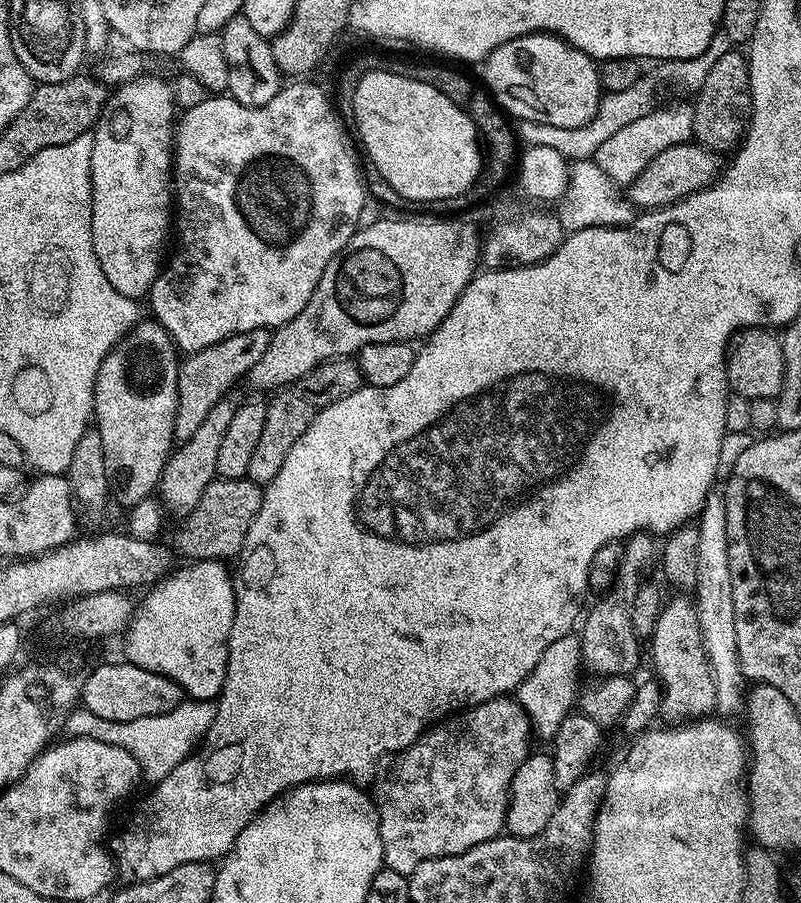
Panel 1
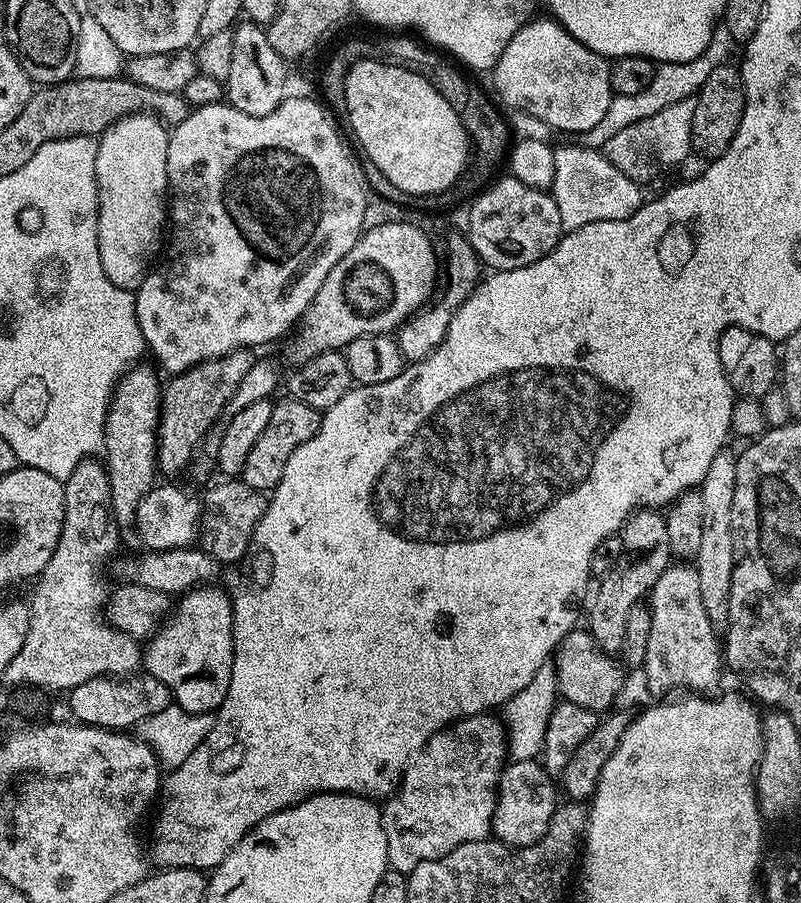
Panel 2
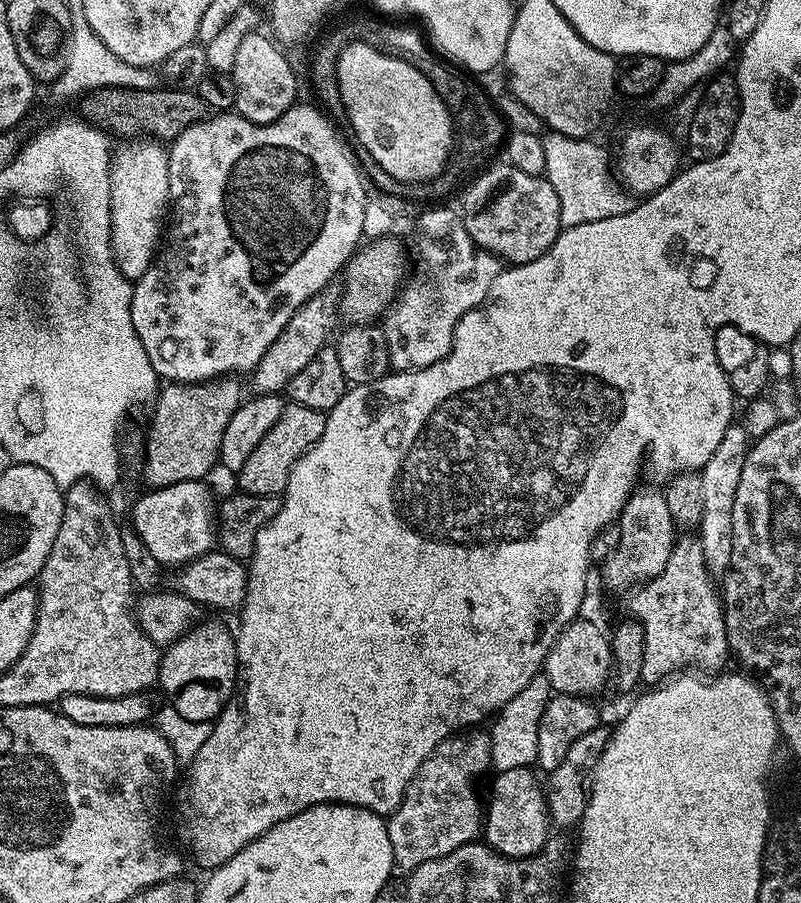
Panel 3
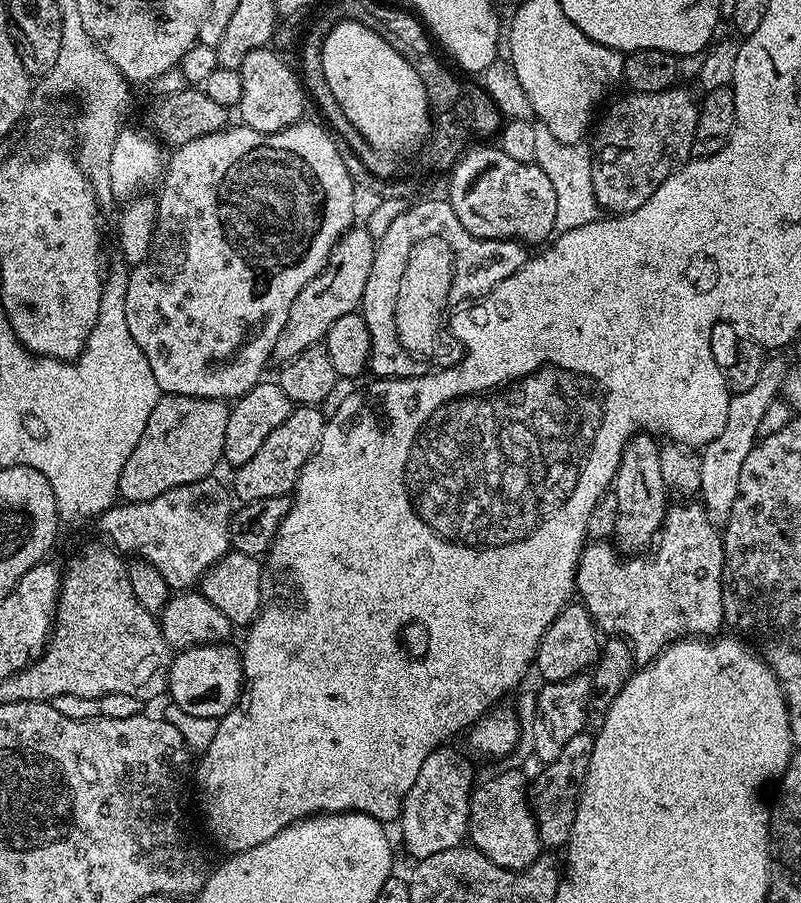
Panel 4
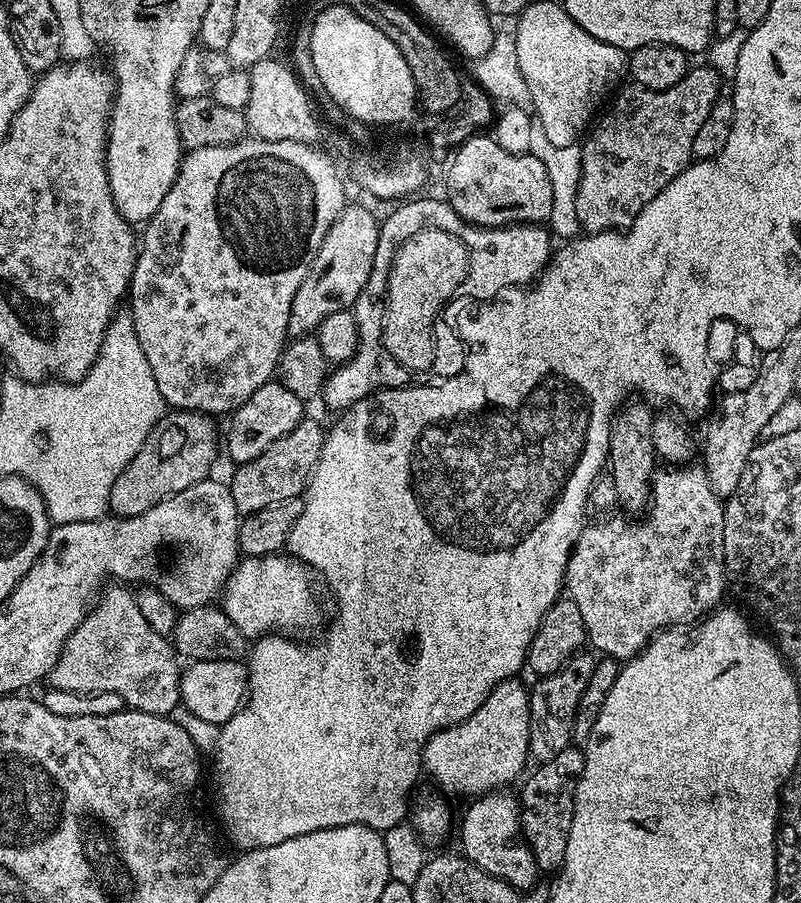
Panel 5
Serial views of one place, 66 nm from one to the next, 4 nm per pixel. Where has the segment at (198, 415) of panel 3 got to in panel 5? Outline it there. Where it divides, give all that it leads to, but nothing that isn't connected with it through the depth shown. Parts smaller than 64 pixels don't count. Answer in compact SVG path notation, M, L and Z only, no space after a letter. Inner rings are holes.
M165 411L164 417L150 430L142 450L138 450L126 470L114 478L108 499L111 515L137 516L186 490L186 486L209 479L211 472L208 471L216 460L216 424L213 417L203 412Z

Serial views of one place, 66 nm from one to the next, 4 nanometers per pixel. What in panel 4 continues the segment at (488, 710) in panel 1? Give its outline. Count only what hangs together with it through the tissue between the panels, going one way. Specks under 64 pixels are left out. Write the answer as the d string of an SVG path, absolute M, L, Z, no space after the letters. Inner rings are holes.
M441 746L426 758L426 762L422 762L422 770L418 770L418 778L414 778L414 786L410 786L404 796L404 805L400 807L400 836L404 839L405 850L416 856L417 861L442 850L461 847L468 835L470 798L474 787L472 768L450 749Z

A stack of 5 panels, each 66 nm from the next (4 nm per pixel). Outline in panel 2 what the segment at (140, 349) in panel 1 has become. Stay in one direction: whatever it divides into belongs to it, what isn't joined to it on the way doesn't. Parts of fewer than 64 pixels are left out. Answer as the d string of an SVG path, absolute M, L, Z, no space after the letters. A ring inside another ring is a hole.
M133 366L120 377L104 422L103 459L108 469L112 519L119 525L123 547L136 550L141 547L140 536L132 529L136 523L136 511L142 498L157 483L156 429L160 427L160 402L162 380L156 377L157 369Z

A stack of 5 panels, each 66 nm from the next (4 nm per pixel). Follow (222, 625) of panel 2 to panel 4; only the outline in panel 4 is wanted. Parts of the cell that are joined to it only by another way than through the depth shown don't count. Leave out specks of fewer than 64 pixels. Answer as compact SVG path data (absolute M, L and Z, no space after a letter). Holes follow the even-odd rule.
M231 643L203 644L193 648L177 651L172 657L172 665L168 671L167 695L172 696L171 703L181 708L186 714L194 714L194 718L214 718L219 721L240 699L244 686L244 662L239 651L231 648Z

